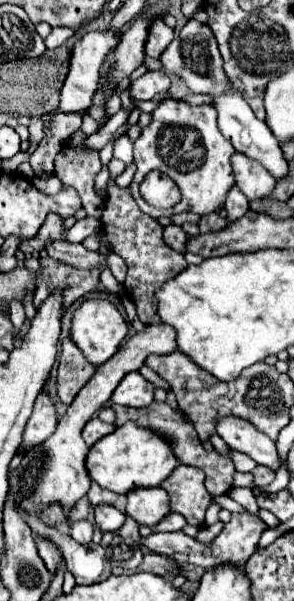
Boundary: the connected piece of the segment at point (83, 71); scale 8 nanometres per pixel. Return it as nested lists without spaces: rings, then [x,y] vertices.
[[[108,29],[106,31],[90,31],[82,39],[78,39],[78,43],[74,45],[72,55],[70,55],[70,71],[64,81],[62,93],[60,93],[60,105],[56,111],[42,117],[44,125],[48,125],[50,117],[54,117],[58,113],[78,113],[78,111],[88,109],[88,105],[92,105],[92,93],[96,93],[96,85],[100,79],[100,65],[104,63],[104,57],[116,47],[118,41],[120,41],[120,37]]]

